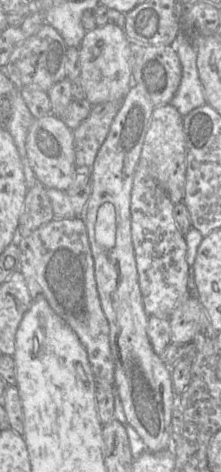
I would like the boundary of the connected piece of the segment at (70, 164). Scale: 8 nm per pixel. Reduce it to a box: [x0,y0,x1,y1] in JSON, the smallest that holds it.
[26,113,77,191]

